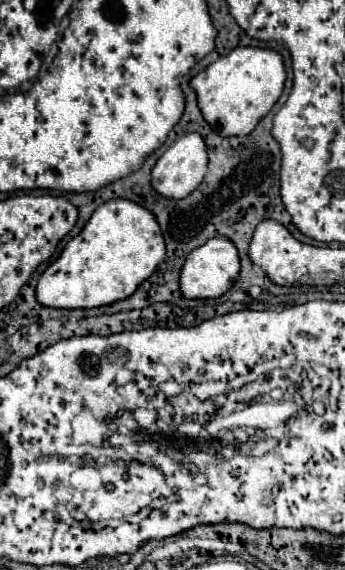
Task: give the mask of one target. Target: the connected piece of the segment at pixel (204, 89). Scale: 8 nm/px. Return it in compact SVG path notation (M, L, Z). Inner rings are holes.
M239 46L227 56L213 62L203 72L199 72L191 80L191 86L197 92L199 108L205 120L221 136L245 136L255 130L259 120L279 100L285 86L285 78L285 64L279 52L259 46Z

